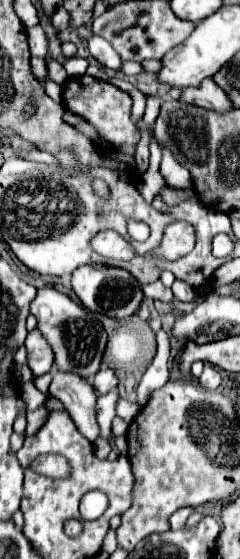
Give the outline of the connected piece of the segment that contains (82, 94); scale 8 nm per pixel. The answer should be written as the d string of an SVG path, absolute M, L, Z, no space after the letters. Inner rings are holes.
M84 75L84 77L68 79L68 83L66 83L64 91L62 91L62 103L64 103L66 109L80 115L88 123L92 123L106 141L120 147L120 153L130 155L130 157L136 155L136 145L140 141L140 133L134 127L134 123L130 121L132 99L130 99L128 93L120 91L118 87L114 87L114 85L106 83L106 81L98 81L94 77Z

